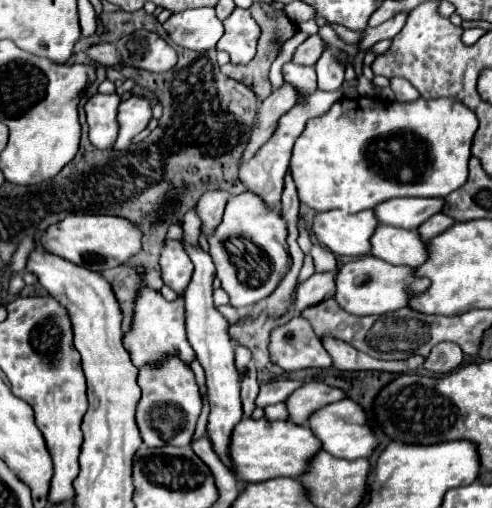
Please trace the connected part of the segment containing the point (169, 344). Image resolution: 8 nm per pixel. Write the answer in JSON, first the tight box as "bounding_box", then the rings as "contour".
{"bounding_box":[122,280,194,366],"contour":[[[144,280],[136,292],[136,300],[134,300],[134,318],[132,318],[132,326],[130,330],[124,334],[122,342],[124,348],[128,350],[128,354],[132,356],[134,366],[142,366],[148,362],[158,362],[160,358],[164,358],[166,354],[176,354],[180,356],[184,362],[192,362],[194,358],[194,350],[186,340],[186,328],[184,328],[184,298],[178,296],[174,301],[168,301],[158,290],[150,288]]]}

